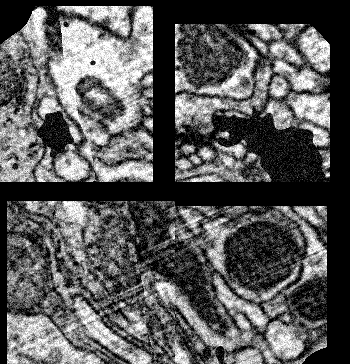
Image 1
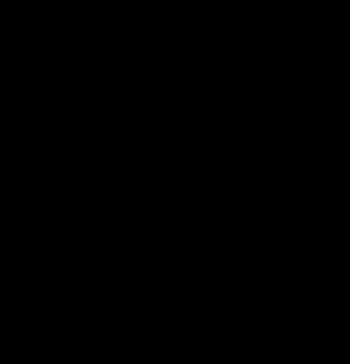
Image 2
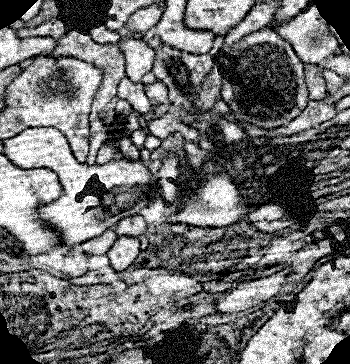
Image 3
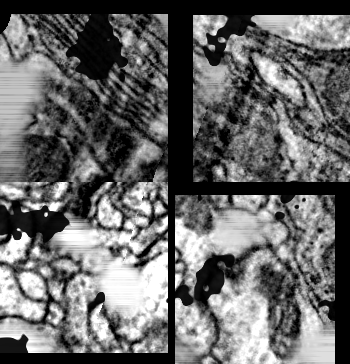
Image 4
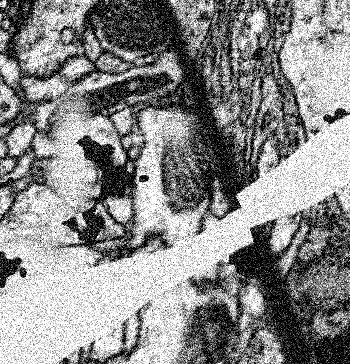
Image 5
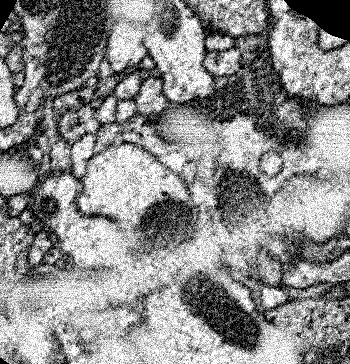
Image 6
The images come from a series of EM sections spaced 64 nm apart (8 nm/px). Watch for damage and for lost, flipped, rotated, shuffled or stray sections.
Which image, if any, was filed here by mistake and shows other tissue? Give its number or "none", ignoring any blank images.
6

